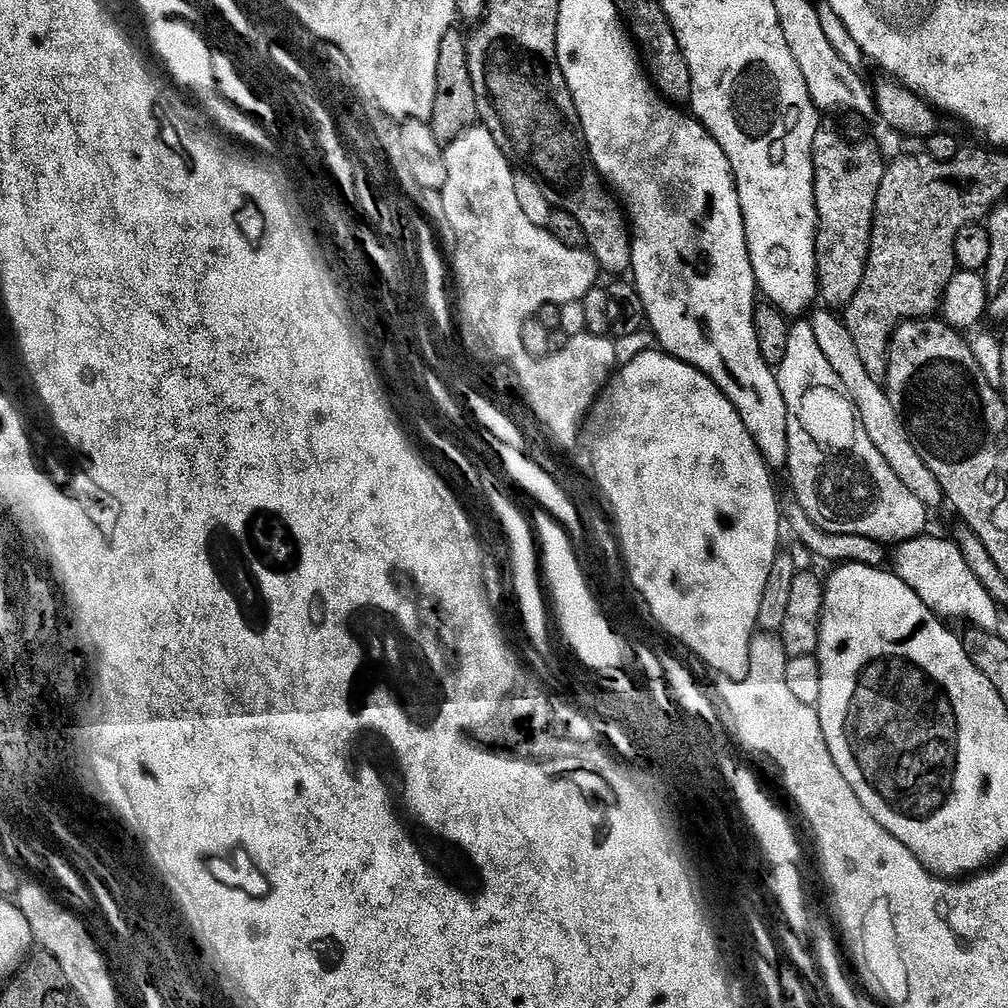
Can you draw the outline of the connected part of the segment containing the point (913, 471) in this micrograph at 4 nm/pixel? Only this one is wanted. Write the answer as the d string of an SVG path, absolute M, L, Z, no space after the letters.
M826 308L821 309L818 312L813 311L811 313L811 316L813 316L810 320L810 326L814 330L815 339L824 355L826 355L826 360L834 368L834 372L843 380L846 394L850 397L852 403L860 409L860 424L864 426L868 438L872 440L872 444L876 446L880 454L886 458L903 484L908 485L914 496L917 496L918 500L924 503L928 509L935 510L941 505L944 506L946 497L940 480L922 462L921 456L913 446L904 424L898 418L897 411L894 410L893 403L890 402L883 385L873 381L870 374L867 373L866 366L863 365L859 357L858 346L855 345L854 338L850 337L849 328L846 327L843 319L840 319L833 311Z

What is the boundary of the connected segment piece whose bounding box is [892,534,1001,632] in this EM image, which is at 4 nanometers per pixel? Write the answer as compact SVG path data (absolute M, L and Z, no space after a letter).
M931 534L916 536L895 547L892 564L893 560L896 576L902 578L937 615L968 620L977 629L994 632L1000 628L999 604L970 570L963 552L953 539L950 541Z

